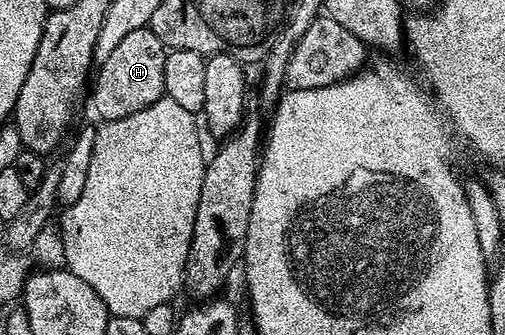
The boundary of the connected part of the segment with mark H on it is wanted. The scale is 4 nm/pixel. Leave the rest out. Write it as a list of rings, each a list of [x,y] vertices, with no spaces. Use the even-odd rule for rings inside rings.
[[[151,27],[133,30],[127,38],[122,38],[110,58],[95,69],[90,84],[92,108],[96,111],[97,121],[130,118],[130,114],[138,114],[138,110],[146,110],[146,106],[165,99],[162,74],[166,71],[167,57],[163,42],[152,33]]]

